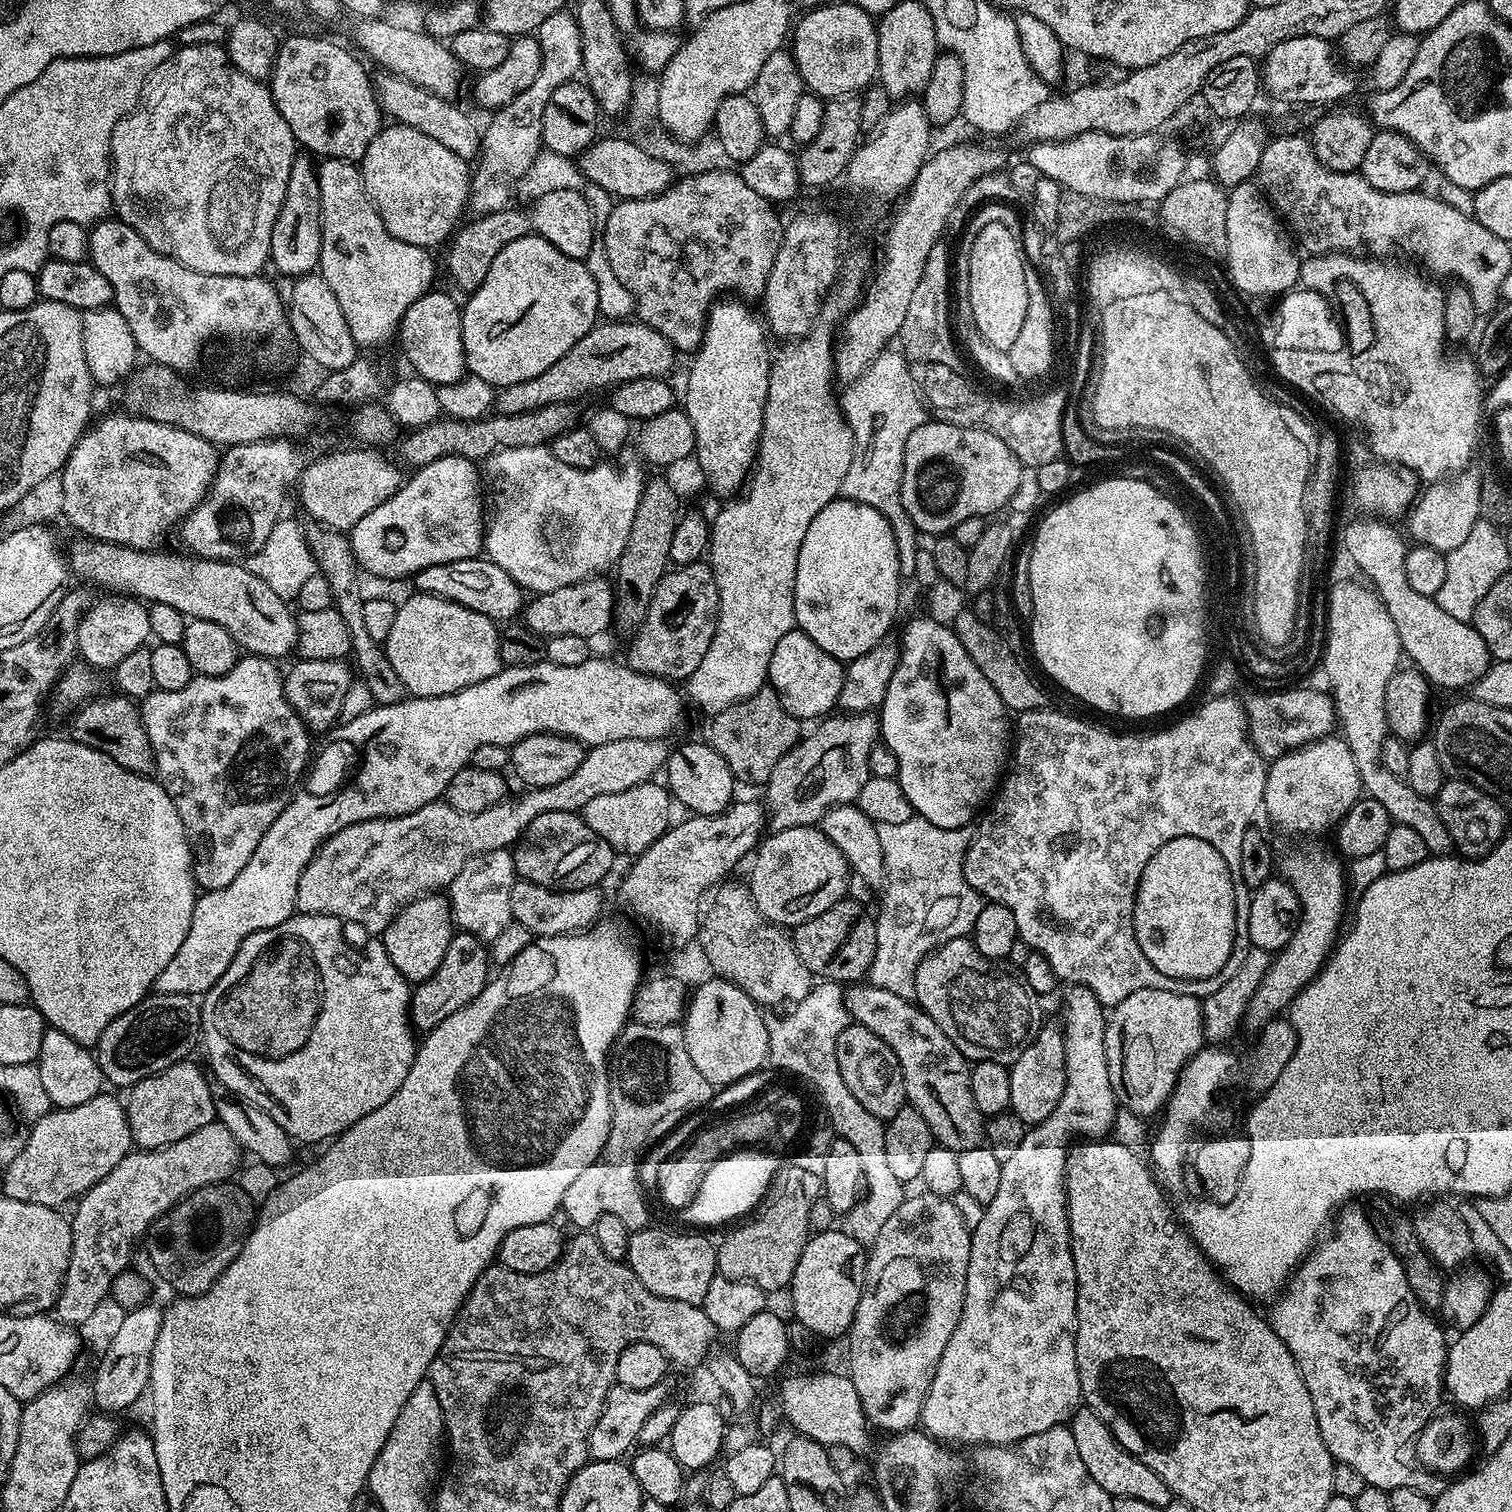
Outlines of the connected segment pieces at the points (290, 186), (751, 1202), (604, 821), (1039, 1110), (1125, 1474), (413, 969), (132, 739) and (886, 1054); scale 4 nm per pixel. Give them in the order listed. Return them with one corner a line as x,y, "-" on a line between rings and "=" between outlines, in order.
304,154
297,155
290,170
290,182
286,182
286,198
282,202
282,210
278,210
278,218
274,222
270,264
287,278
305,276
320,263
320,187
316,168
307,158
=
738,1150
729,1153
706,1172
698,1194
681,1209
680,1216
692,1228
716,1226
748,1213
765,1199
767,1190
780,1167
780,1161
764,1150
=
656,783
630,786
630,790
622,790
618,794
598,794
598,798
586,802
582,810
586,826
590,826
598,838
606,838
613,850
620,851
621,848
622,851
629,852
629,857
639,856
670,827
670,793
663,783
=
1041,1023
1036,1036
1018,1054
1018,1058
1009,1067
1011,1112
1026,1126
1040,1124
1050,1114
1054,1114
1054,1106
1058,1106
1058,1098
1062,1098
1062,1090
1066,1086
1066,1046
1064,1045
1064,1029
1059,1023
=
1087,1406
1077,1408
1072,1415
1070,1427
1074,1434
1074,1443
1078,1445
1078,1458
1082,1458
1082,1466
1090,1473
1090,1478
1102,1486
1112,1497
1121,1496
1122,1498
1138,1498
1142,1502
1150,1502
1150,1506
1158,1506
1163,1509
1167,1504
1172,1503
1174,1497
1170,1486
1150,1470
1139,1458
1129,1452
1121,1441
1098,1418
1098,1414
1091,1412
=
429,894
411,900
396,913
396,919
382,933
382,943
386,954
390,954
390,962
398,966
404,979
409,982
419,982
430,978
430,974
434,974
434,970
442,966
446,946
450,946
453,935
451,904
443,895
=
123,694
111,695
97,695
71,713
71,739
82,742
94,750
102,750
102,754
114,758
118,766
134,774
152,776
156,770
156,759
154,750
150,746
150,738
146,734
146,726
140,717
139,707
=
849,1022
842,1034
838,1034
836,1057
842,1082
846,1082
850,1094
854,1094
854,1098
858,1098
858,1102
862,1102
862,1106
870,1110
870,1114
874,1114
877,1120
886,1122
894,1118
900,1108
905,1107
902,1066
894,1050
890,1050
890,1046
886,1046
886,1042
882,1042
874,1030
866,1030
866,1026

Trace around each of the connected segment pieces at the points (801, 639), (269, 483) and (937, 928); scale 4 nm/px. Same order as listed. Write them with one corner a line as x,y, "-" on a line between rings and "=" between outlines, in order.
793,630
787,632
770,653
767,683
778,702
782,702
795,720
816,722
827,717
839,705
840,692
844,689
844,669
841,661
826,654
826,650
822,650
822,646
815,644
805,632
=
277,438
234,444
223,449
216,465
216,476
212,479
208,493
196,505
194,511
189,512
178,525
180,540
188,547
185,549
191,555
202,560
236,562
259,550
262,542
266,542
266,538
270,536
270,530
274,530
277,519
281,515
280,507
288,496
288,487
291,484
293,487
304,473
305,457
300,457
299,450
292,443
291,439
=
913,818
906,822
898,822
897,824
882,824
878,827
878,842
882,842
882,858
884,859
884,879
886,881
882,895
884,898
880,902
880,916
875,917
876,921
876,937
878,938
878,946
874,954
874,962
872,963
872,971
870,973
871,983
877,984
879,988
890,990
899,996
906,996
909,998
916,995
916,971
918,966
924,961
924,957
929,952
936,951
941,944
946,943
947,940
953,940
959,936
967,937
971,933
974,922
978,918
978,914
984,909
985,901
982,899
979,892
966,882
964,877
964,855
968,852
970,843
970,832
967,827
962,828
943,828
942,826
934,826
928,820
921,820

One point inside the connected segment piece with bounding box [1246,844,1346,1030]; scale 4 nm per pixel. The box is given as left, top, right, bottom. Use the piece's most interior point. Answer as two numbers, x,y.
1319,880

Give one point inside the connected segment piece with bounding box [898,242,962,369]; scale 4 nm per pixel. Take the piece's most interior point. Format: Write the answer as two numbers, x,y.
926,334

